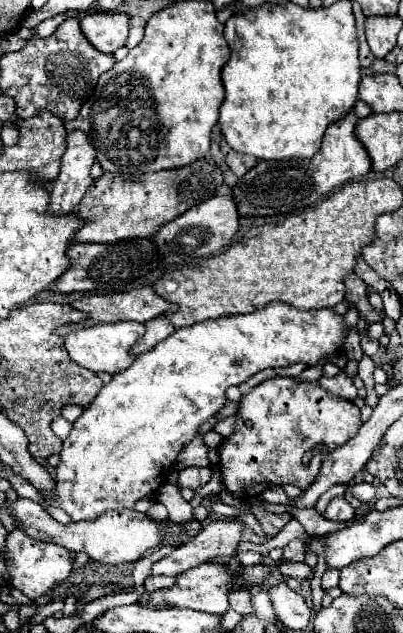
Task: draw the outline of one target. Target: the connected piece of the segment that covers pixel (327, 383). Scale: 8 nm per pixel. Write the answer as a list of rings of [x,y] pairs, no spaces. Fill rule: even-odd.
[[[341,372],[335,378],[319,378],[319,384],[323,386],[323,390],[327,390],[331,394],[337,394],[337,396],[349,400],[349,402],[353,402],[357,398],[357,388],[353,386],[351,378],[345,372]]]

